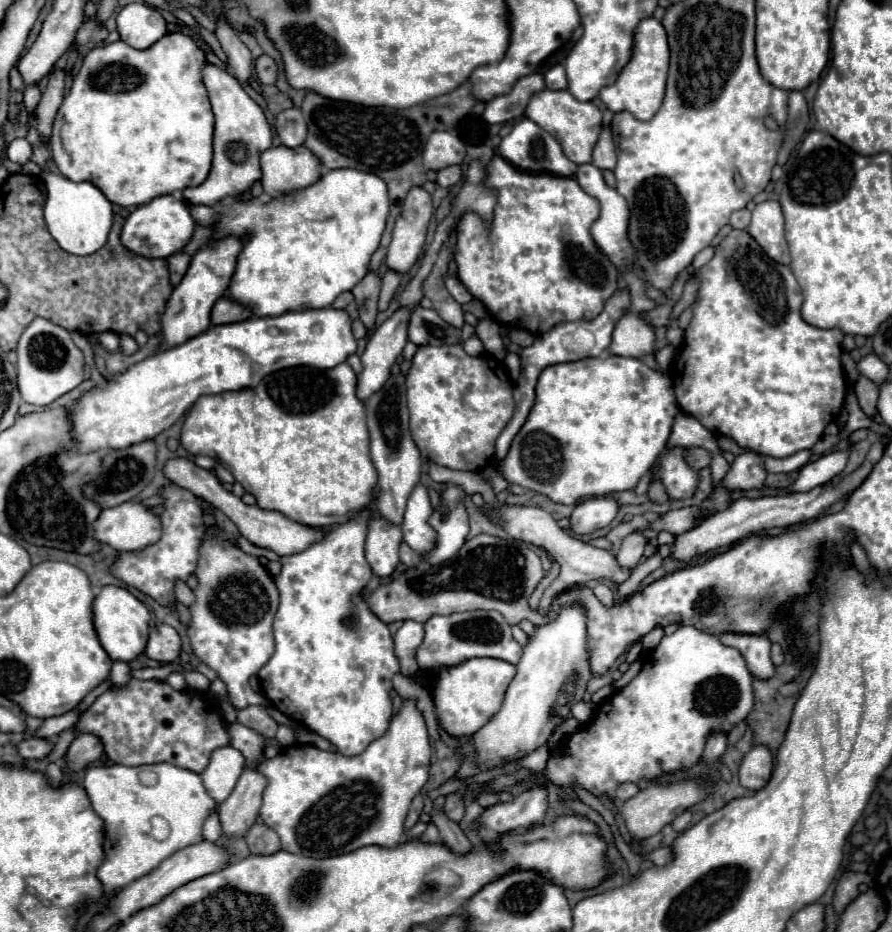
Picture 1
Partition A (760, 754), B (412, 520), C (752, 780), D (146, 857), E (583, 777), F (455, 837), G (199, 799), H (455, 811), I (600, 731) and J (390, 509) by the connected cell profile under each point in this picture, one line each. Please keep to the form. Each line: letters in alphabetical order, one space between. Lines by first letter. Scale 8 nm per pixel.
A C
B
D G
E I
F
H
J

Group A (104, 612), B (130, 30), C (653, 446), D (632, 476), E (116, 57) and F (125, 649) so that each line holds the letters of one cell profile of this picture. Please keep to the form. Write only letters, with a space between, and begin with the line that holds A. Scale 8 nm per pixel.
A F
B
C D
E

